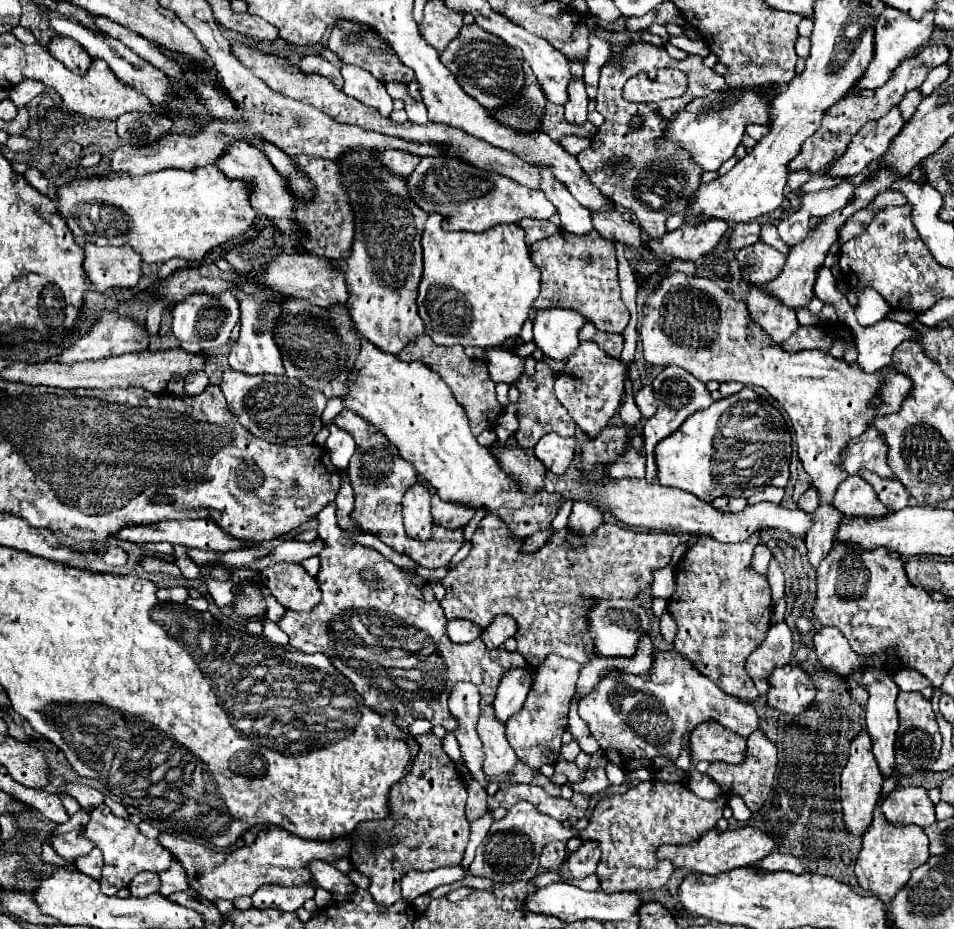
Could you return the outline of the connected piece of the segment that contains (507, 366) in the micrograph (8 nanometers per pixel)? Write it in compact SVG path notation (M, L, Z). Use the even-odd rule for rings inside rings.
M504 348L488 350L486 360L488 360L488 370L490 370L490 376L494 382L512 384L518 376L524 374L524 360L526 358L516 356Z

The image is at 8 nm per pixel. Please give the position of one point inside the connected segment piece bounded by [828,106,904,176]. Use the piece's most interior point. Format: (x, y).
(871, 142)

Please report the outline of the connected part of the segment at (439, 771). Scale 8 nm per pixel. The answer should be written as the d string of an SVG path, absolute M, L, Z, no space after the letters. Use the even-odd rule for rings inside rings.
M430 732L430 734L416 736L414 740L420 744L420 752L418 752L418 756L416 756L416 760L414 760L414 766L412 766L410 774L408 774L406 778L402 778L400 782L396 782L394 788L390 790L390 816L384 818L384 820L376 820L376 822L362 822L362 824L354 830L358 836L354 838L354 850L350 850L350 862L352 862L352 866L354 866L358 872L362 872L364 876L370 878L370 888L368 888L368 890L370 890L370 894L374 896L374 900L376 900L378 904L382 904L382 906L390 906L390 904L394 904L396 900L400 900L400 880L402 880L402 876L404 876L408 870L434 870L434 868L442 868L442 866L460 864L462 858L464 858L466 844L468 844L468 820L466 820L466 814L464 814L464 806L466 806L466 796L468 796L468 794L466 794L466 788L464 788L462 776L458 774L454 762L452 762L452 760L448 758L448 754L444 752L442 740L440 740L438 736L434 736L434 734ZM370 838L376 838L378 844L370 844Z

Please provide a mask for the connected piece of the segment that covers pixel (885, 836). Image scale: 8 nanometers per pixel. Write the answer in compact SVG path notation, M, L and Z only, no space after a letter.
M880 806L874 808L874 820L868 832L862 838L862 850L858 854L854 872L864 890L870 890L874 896L884 900L886 904L894 898L894 894L908 882L910 872L922 866L930 858L928 854L928 838L922 828L908 824L908 826L894 826L884 816Z

